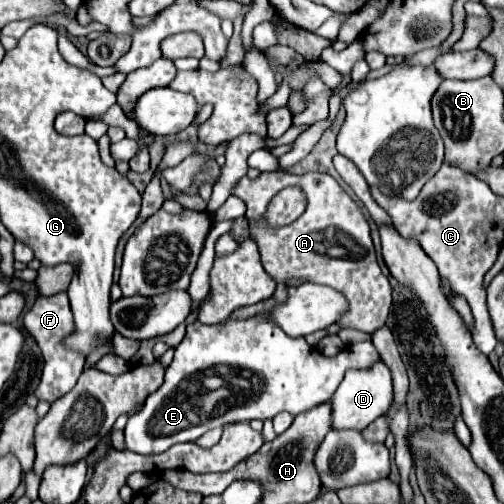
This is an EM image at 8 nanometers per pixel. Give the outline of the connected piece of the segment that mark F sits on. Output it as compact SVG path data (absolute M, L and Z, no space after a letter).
M55 293L51 297L39 297L35 301L35 305L25 313L23 323L25 323L25 329L35 337L35 341L43 353L43 359L45 359L41 383L35 389L35 395L39 401L55 403L59 397L63 397L65 393L69 393L77 385L77 379L83 373L83 365L85 365L83 357L79 357L79 353L71 353L69 349L63 349L61 339L67 337L67 333L71 333L71 329L73 329L73 313L71 313L67 293Z

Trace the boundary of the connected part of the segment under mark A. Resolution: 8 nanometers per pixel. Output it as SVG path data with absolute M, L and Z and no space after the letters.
M281 171L261 173L259 179L255 181L251 181L249 177L239 181L239 185L233 189L233 195L245 201L247 217L251 219L259 217L259 213L263 213L271 197L289 185L299 185L301 189L305 189L307 211L287 227L255 231L263 269L275 279L275 283L287 285L287 281L291 279L301 279L307 283L311 281L333 287L349 303L347 311L337 321L337 325L341 329L357 329L363 333L373 333L387 319L391 307L391 285L377 263L373 241L369 235L369 225L363 213L331 175L325 173L289 175Z

